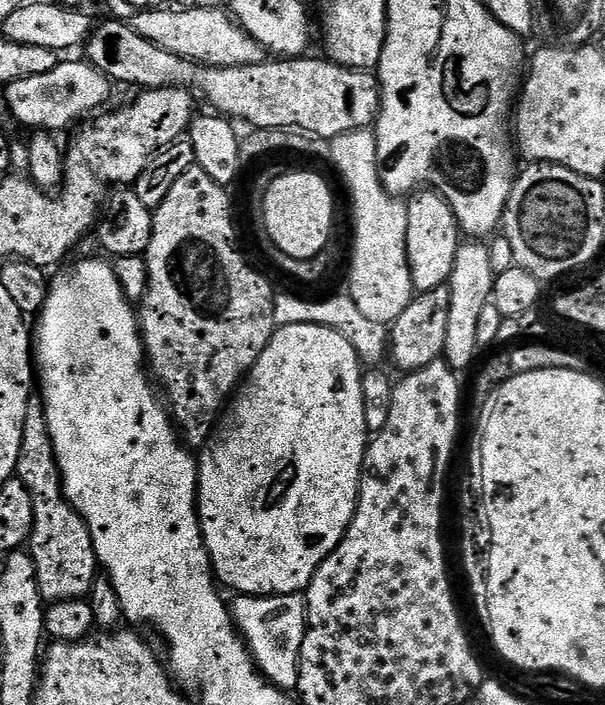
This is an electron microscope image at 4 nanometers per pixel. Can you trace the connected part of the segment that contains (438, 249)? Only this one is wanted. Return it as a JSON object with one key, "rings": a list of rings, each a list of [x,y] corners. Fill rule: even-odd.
{"rings":[[[420,190],[407,201],[406,252],[412,274],[412,287],[417,293],[445,287],[454,270],[454,258],[462,243],[460,223],[446,198],[435,190]]]}

